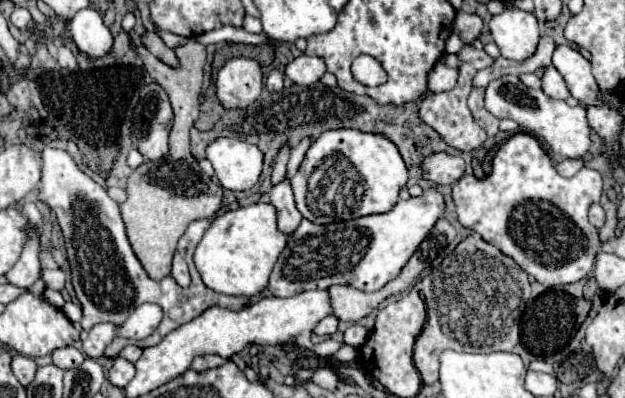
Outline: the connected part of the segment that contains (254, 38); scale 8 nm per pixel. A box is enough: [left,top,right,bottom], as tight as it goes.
[197,26,269,46]

